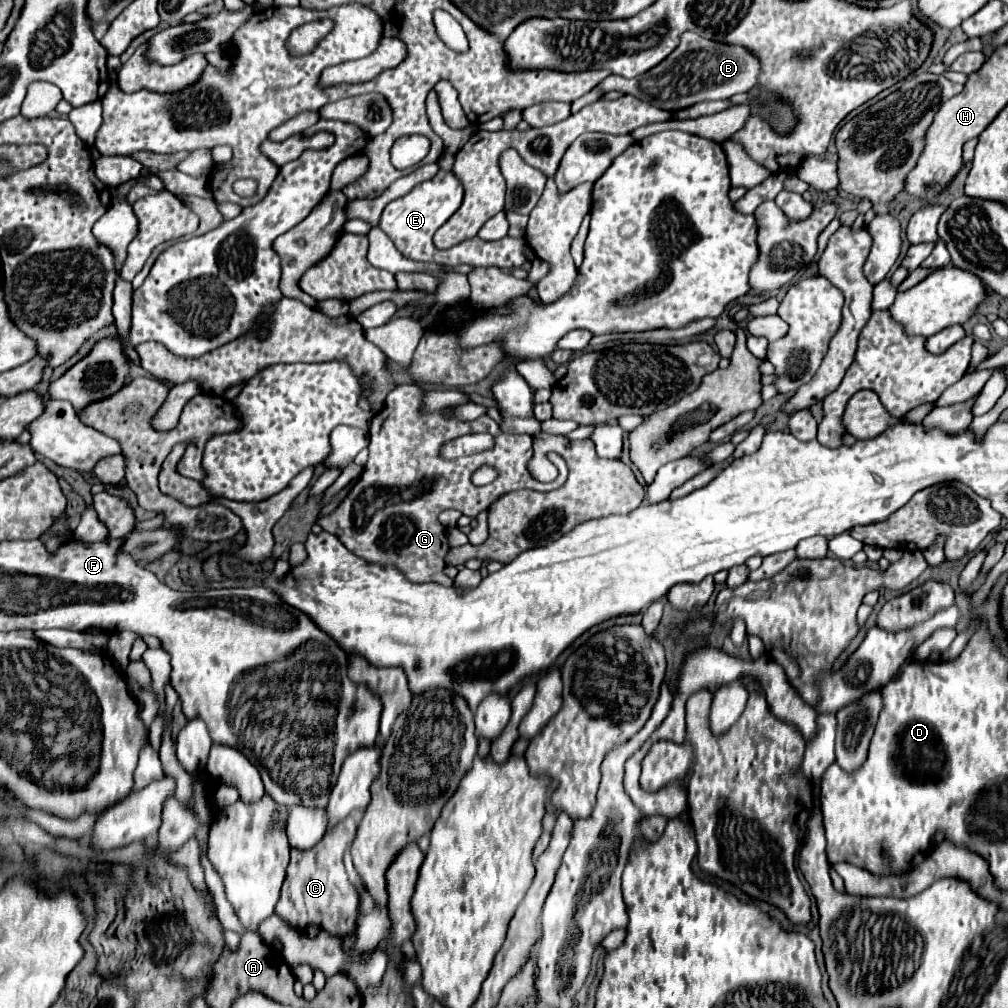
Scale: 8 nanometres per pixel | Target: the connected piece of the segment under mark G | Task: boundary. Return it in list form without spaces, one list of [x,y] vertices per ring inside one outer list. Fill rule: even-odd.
[[[402,384],[396,390],[392,390],[392,394],[388,394],[386,398],[386,406],[384,410],[374,416],[369,428],[369,456],[364,472],[358,480],[358,484],[352,486],[352,490],[348,492],[348,496],[342,500],[342,504],[328,516],[324,516],[318,524],[328,530],[334,532],[340,542],[356,556],[364,558],[370,564],[380,564],[380,566],[396,566],[410,582],[438,582],[442,586],[450,586],[453,584],[452,578],[444,574],[443,570],[446,566],[445,556],[448,552],[448,540],[446,540],[446,528],[438,522],[438,514],[444,510],[460,510],[466,516],[478,516],[482,510],[486,510],[494,500],[498,500],[500,496],[512,492],[512,490],[520,490],[520,488],[530,488],[530,490],[554,490],[560,488],[566,482],[568,476],[568,468],[566,462],[555,452],[548,454],[550,462],[558,468],[558,478],[554,482],[538,482],[532,472],[528,470],[528,464],[534,456],[534,448],[532,442],[534,438],[530,434],[526,436],[512,436],[508,438],[508,434],[502,434],[496,420],[492,420],[488,414],[472,420],[472,422],[460,422],[460,420],[446,420],[440,412],[430,412],[430,414],[420,414],[418,406],[420,406],[420,386],[414,384]],[[490,432],[496,436],[496,446],[494,450],[482,452],[482,454],[474,454],[474,456],[466,456],[460,460],[444,460],[438,456],[438,448],[442,446],[442,442],[450,440],[450,438],[458,438],[462,434]],[[480,466],[492,466],[498,476],[492,484],[488,486],[474,486],[472,484],[472,474],[480,468]]]

